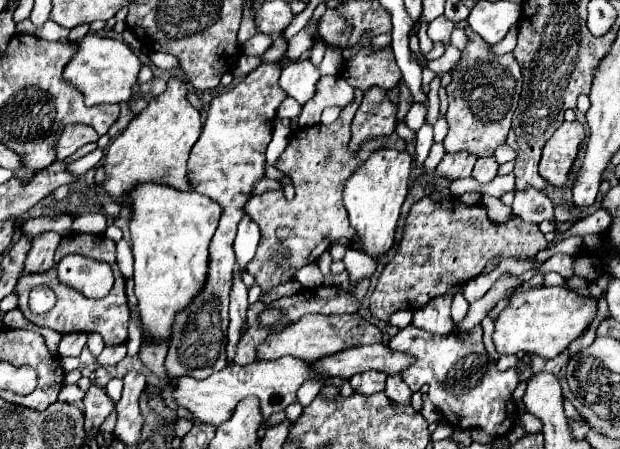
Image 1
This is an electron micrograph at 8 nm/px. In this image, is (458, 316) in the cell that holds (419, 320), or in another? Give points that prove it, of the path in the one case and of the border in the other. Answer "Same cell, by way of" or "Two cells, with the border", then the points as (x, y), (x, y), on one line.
Two cells, with the border (455, 323), (452, 320), (452, 317), (450, 316), (451, 305), (454, 296), (458, 292), (461, 292)

